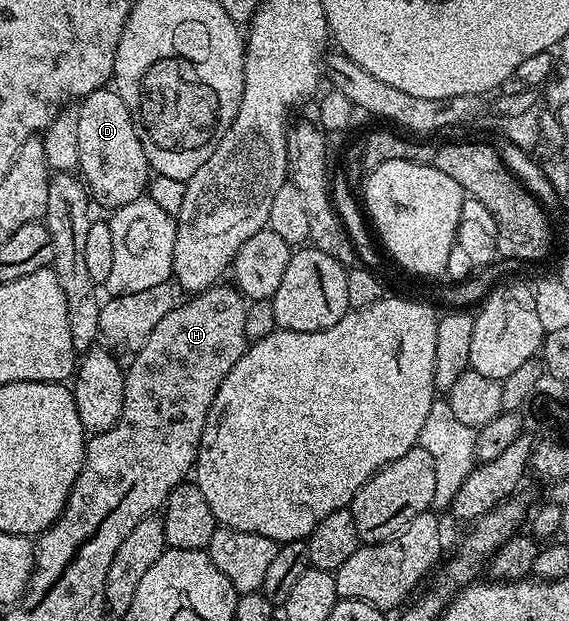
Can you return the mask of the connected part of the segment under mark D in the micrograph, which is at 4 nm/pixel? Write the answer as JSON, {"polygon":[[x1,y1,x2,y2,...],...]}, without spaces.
{"polygon":[[103,87,81,98,77,106,80,119,80,176,93,200,113,211,132,203,147,192,152,170,140,147,132,115,124,107,124,99,113,88]]}

